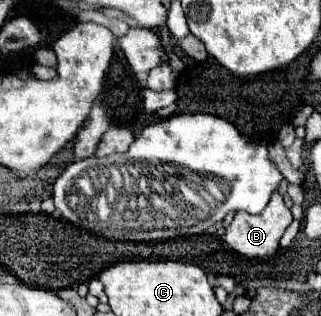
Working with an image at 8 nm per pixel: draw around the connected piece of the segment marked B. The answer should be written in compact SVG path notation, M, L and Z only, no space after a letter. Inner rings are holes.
M276 192L270 198L270 202L264 208L264 212L260 212L256 216L244 214L244 212L236 212L232 224L226 228L224 242L236 254L240 254L240 256L246 256L246 258L268 258L268 256L274 256L276 254L278 244L280 244L280 238L282 238L282 234L284 234L284 230L288 228L290 222L292 222L292 212L284 206L282 196Z

